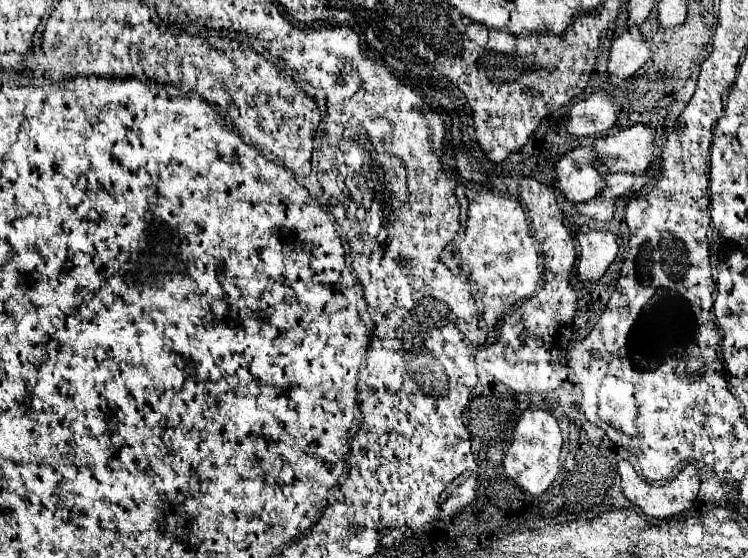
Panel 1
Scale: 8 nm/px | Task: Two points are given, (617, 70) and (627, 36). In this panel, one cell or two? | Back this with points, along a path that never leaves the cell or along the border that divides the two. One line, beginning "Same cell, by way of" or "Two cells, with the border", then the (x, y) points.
Same cell, by way of (623, 55)

